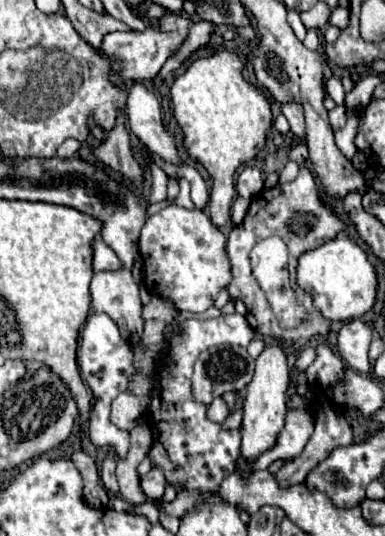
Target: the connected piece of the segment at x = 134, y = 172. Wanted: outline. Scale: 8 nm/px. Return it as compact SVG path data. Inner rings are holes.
M118 109L116 125L106 133L106 139L94 151L96 159L114 171L128 177L134 185L142 185L142 169L130 149L130 133L126 129L126 109Z

